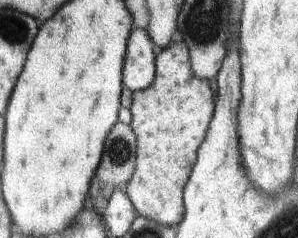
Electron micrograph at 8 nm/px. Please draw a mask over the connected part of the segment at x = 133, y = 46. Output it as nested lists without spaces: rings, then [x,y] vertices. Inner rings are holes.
[[[136,29],[136,35],[132,35],[132,43],[128,43],[128,71],[124,71],[124,87],[131,92],[145,90],[155,81],[155,58],[157,50],[155,42],[144,29]]]

